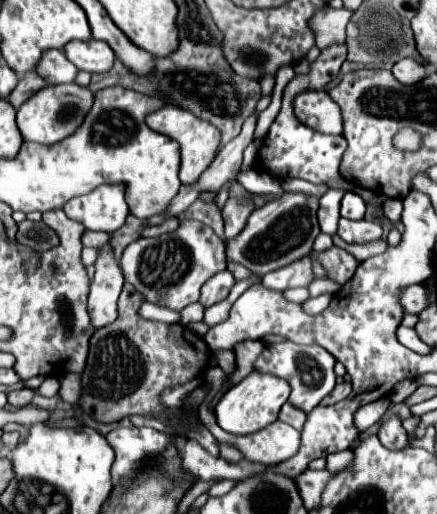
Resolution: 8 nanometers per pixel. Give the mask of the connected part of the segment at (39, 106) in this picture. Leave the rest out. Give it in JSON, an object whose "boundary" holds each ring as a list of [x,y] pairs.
{"boundary":[[[58,84],[58,86],[44,86],[32,100],[26,100],[16,112],[16,124],[22,132],[24,140],[32,140],[38,144],[54,144],[60,142],[64,136],[76,132],[82,124],[84,116],[92,108],[92,92],[78,84]]]}

